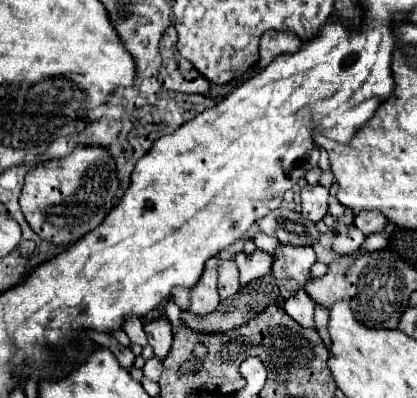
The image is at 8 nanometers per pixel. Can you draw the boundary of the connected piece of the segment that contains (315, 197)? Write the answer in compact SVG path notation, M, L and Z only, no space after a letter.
M305 185L301 189L301 215L309 221L321 221L327 213L327 199L329 199L329 189L321 185Z

